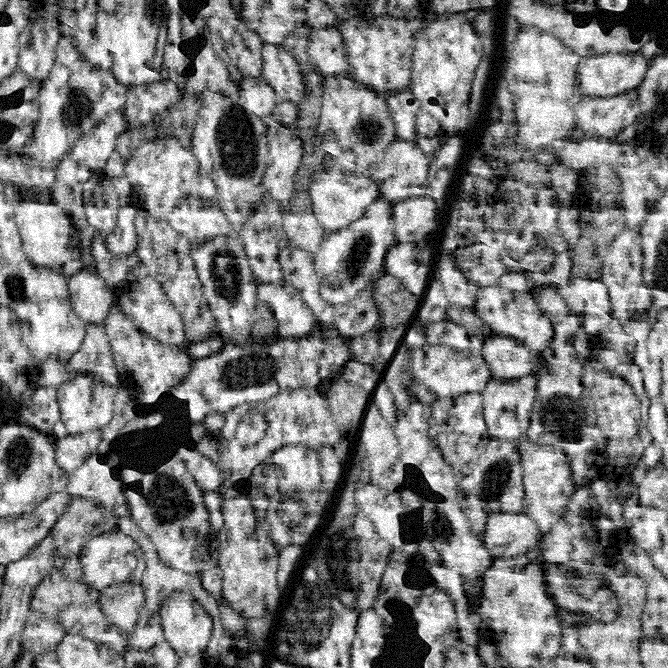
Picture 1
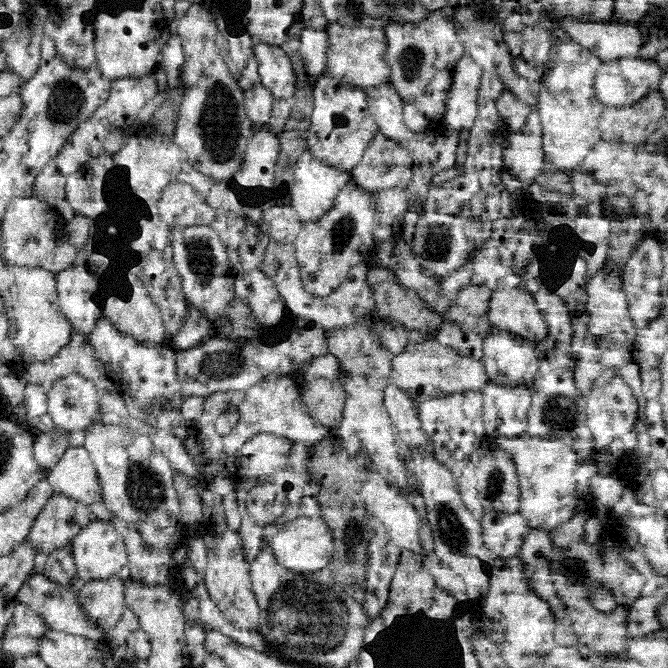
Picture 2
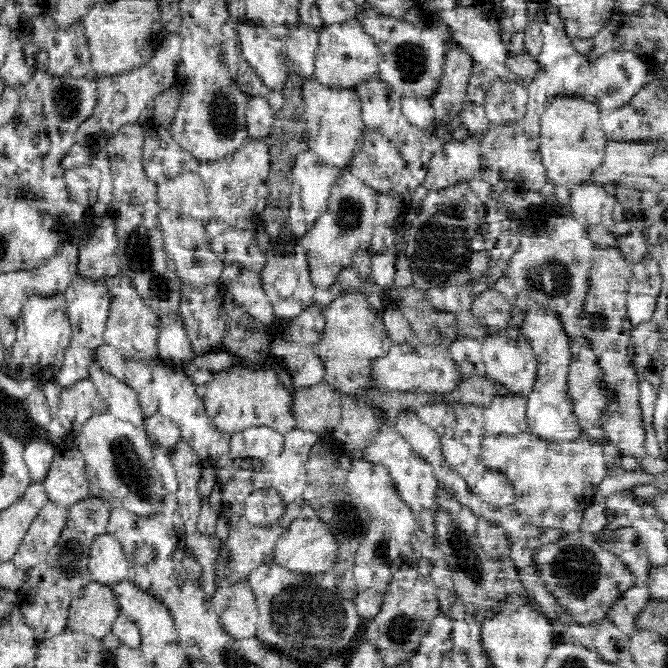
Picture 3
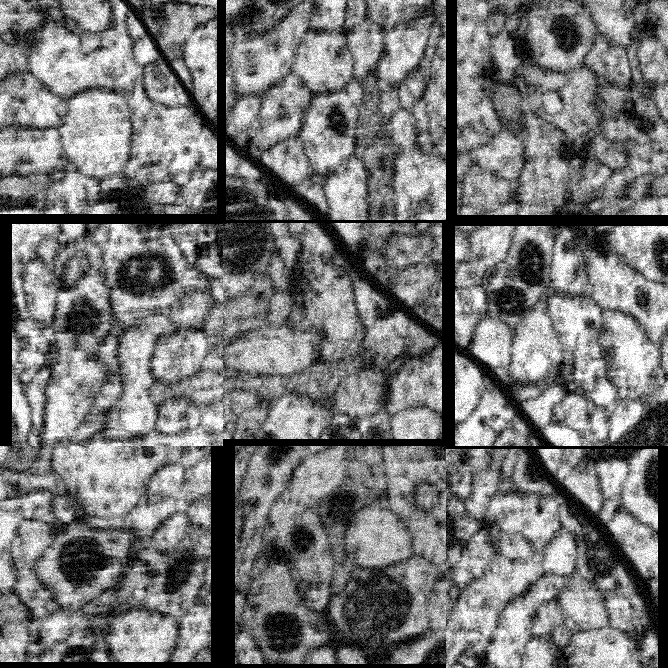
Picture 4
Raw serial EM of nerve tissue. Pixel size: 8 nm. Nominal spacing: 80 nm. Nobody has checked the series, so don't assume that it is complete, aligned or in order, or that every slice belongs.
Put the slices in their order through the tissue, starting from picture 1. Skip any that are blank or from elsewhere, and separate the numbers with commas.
1, 2, 3, 4

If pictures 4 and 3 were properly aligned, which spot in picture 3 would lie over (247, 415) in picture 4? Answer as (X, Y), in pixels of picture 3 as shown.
(425, 429)

